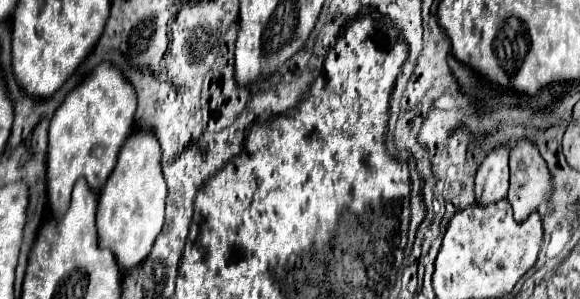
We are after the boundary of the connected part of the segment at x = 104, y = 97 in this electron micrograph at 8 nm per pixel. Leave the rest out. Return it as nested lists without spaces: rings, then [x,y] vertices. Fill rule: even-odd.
[[[101,63],[81,85],[77,85],[65,97],[49,125],[47,195],[51,213],[65,213],[73,185],[79,177],[85,177],[93,191],[103,189],[107,177],[115,167],[117,153],[133,129],[135,109],[135,89],[111,63]]]

